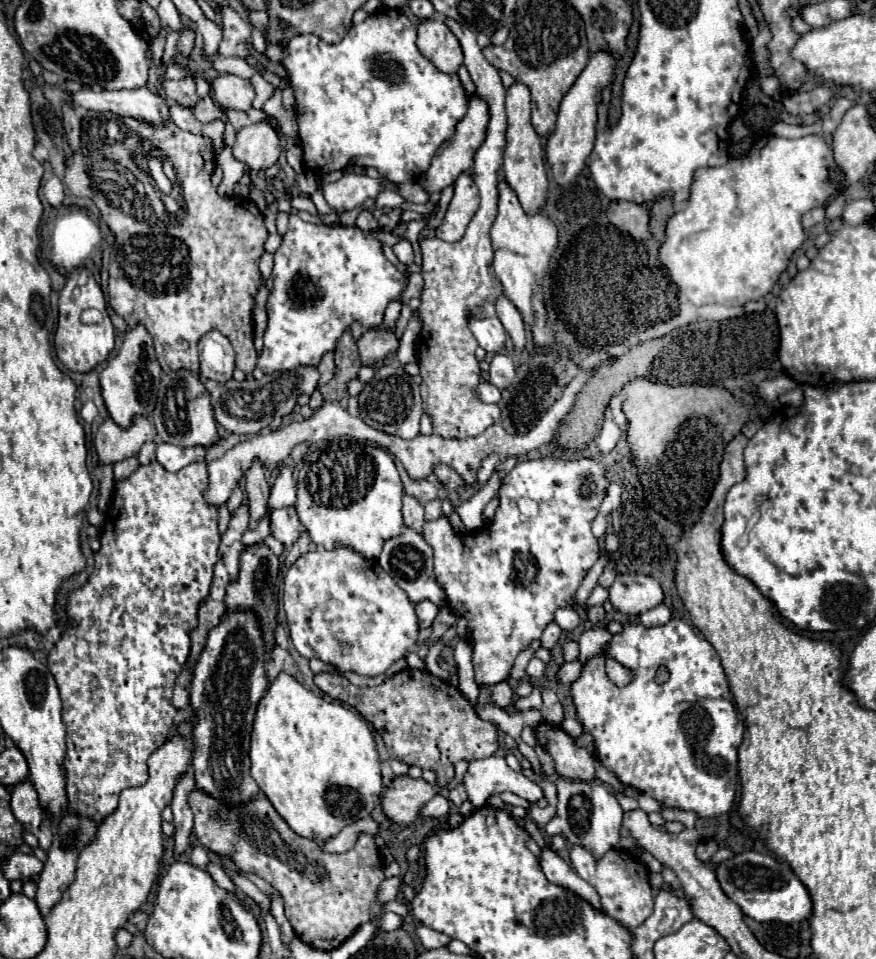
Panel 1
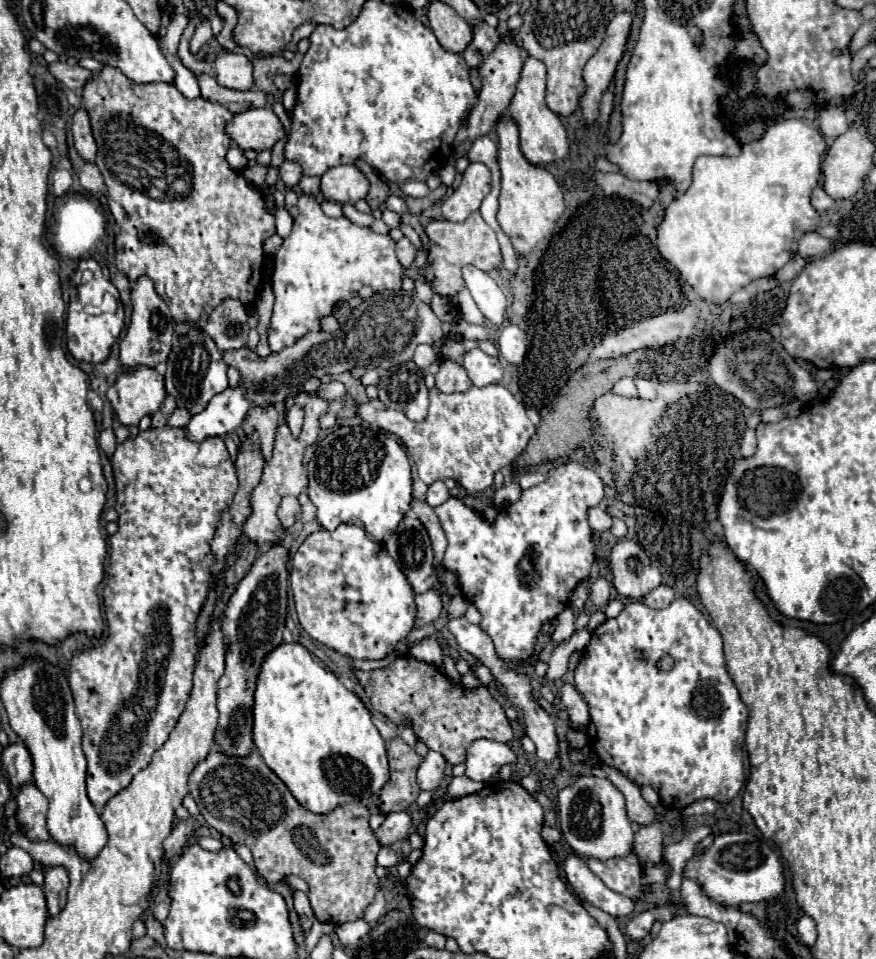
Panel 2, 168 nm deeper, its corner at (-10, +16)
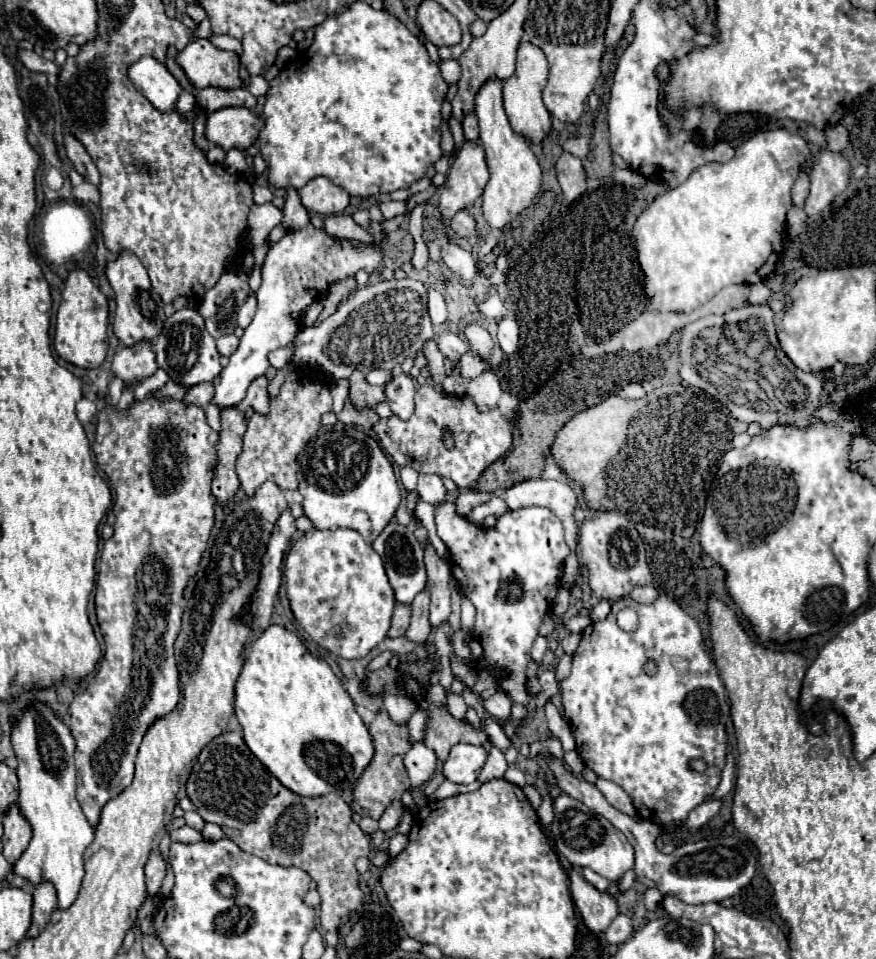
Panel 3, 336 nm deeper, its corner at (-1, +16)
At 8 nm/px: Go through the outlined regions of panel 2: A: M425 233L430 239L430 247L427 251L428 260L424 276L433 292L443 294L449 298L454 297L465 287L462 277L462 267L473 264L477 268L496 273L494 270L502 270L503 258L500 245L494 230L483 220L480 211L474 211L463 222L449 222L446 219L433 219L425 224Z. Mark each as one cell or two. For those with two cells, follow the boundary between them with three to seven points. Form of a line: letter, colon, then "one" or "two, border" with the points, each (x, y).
A: one

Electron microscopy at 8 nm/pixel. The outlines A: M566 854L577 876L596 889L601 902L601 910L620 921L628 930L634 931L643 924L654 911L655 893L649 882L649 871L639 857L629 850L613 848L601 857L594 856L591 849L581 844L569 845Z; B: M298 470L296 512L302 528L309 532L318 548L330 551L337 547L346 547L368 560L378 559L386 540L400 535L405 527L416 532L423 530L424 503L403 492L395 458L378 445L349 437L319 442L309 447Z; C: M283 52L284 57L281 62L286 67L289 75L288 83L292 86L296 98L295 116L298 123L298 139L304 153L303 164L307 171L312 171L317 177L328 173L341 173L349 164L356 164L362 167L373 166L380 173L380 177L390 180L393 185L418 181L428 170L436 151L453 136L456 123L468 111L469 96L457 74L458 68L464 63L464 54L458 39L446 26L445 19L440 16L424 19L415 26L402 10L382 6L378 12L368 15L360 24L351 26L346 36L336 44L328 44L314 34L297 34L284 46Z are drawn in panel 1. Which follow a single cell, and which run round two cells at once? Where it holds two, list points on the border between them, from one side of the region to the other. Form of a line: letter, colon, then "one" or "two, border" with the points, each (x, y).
A: one
B: two, border (404, 493), (401, 498), (400, 511), (405, 526)
C: two, border (416, 26), (415, 46), (417, 49), (442, 71), (456, 73)

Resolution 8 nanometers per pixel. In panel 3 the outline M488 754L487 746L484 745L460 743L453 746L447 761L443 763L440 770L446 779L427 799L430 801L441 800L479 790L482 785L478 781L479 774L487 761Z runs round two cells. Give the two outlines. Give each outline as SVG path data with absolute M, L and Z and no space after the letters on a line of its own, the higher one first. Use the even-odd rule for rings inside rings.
M457 744L451 748L440 772L446 780L456 784L471 784L479 779L488 754L487 746L484 745Z
M443 780L439 786L437 786L436 790L427 797L428 800L441 800L444 798L449 798L450 796L457 796L457 794L462 793L470 793L479 790L479 787L482 785L481 782L475 780L475 782L471 782L471 784L456 784L455 782L451 782L451 780Z

